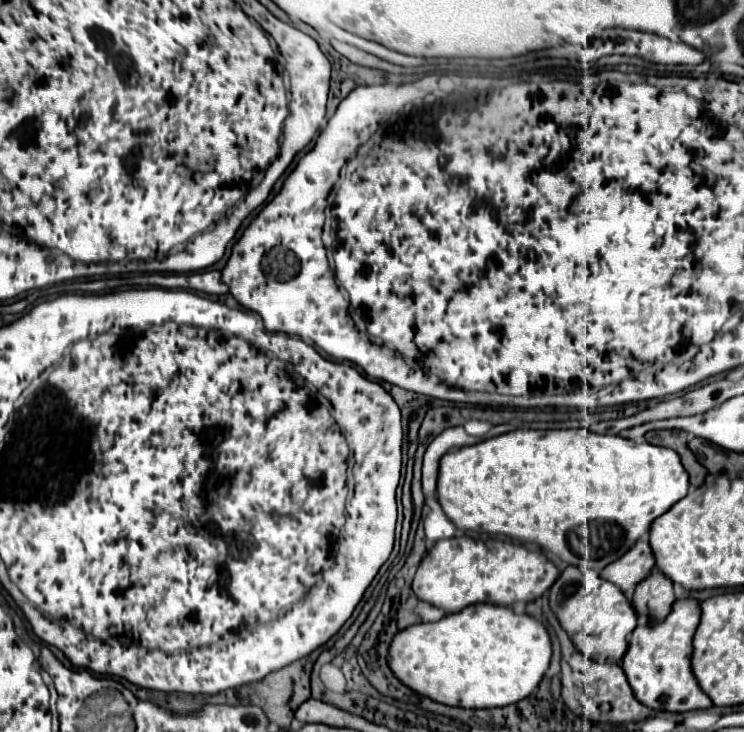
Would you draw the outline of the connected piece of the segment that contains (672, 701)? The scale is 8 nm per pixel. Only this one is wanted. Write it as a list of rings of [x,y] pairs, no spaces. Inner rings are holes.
[[[682,598],[676,600],[666,620],[636,626],[630,638],[630,648],[622,658],[622,670],[626,672],[628,684],[640,704],[660,712],[688,712],[712,706],[706,694],[698,690],[698,682],[694,682],[690,670],[692,636],[694,630],[698,628],[698,622],[700,622],[698,602],[692,598]]]

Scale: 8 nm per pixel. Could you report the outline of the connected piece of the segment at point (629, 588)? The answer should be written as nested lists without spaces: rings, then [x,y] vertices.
[[[638,540],[628,554],[618,558],[618,562],[606,566],[600,572],[600,576],[602,580],[616,584],[630,600],[630,594],[634,594],[636,584],[642,582],[652,570],[654,570],[654,556],[650,544],[648,540]]]

